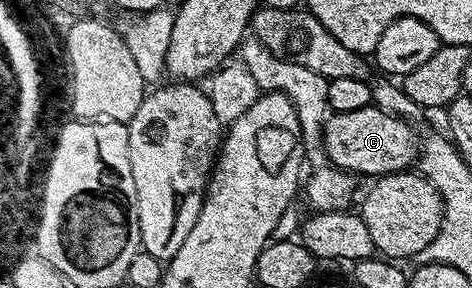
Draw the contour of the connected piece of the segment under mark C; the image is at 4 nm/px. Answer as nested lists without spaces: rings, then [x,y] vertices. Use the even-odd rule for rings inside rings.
[[[371,103],[368,107],[360,107],[360,111],[331,112],[322,127],[322,142],[331,166],[377,179],[385,173],[409,170],[415,164],[420,152],[420,137],[414,134],[414,129],[411,122],[385,113]]]

